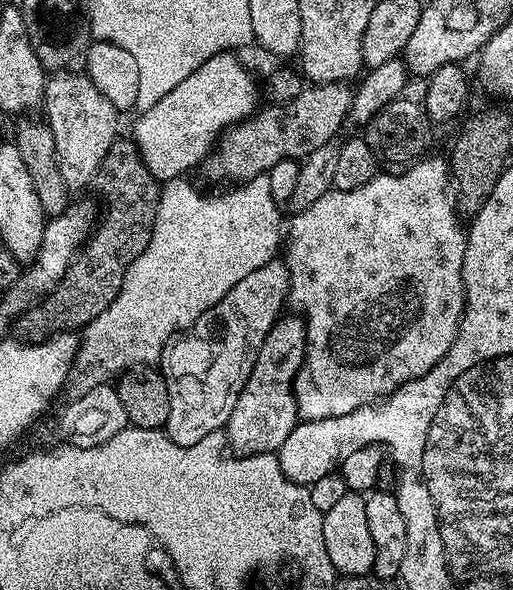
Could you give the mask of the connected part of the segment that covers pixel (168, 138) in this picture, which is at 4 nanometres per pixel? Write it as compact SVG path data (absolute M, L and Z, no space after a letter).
M232 51L211 57L206 63L202 63L202 67L198 67L198 71L194 71L194 75L182 79L182 83L178 83L174 91L169 91L159 103L154 103L154 107L139 114L140 118L137 119L130 137L136 143L142 163L146 163L146 171L150 171L156 181L163 183L175 177L183 177L191 174L195 165L196 168L203 166L204 160L216 148L216 142L220 140L224 130L237 125L239 121L245 121L256 112L262 97L258 81L248 74L247 67L236 57L239 56Z

